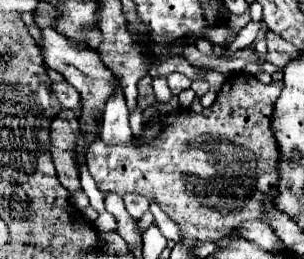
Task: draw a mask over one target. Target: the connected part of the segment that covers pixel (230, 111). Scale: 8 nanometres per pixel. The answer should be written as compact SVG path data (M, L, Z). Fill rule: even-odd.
M235 74L235 76L229 76L227 82L223 84L223 88L219 90L217 94L217 100L213 102L211 108L205 108L201 114L195 114L191 110L181 110L181 112L173 112L173 114L167 114L167 116L155 116L153 120L147 120L143 124L143 130L139 134L135 134L127 144L119 144L119 146L109 146L105 144L101 138L95 140L87 152L87 168L89 168L89 174L93 176L97 188L105 194L109 192L115 192L119 196L127 194L127 192L135 192L135 194L141 194L145 196L149 202L157 202L161 206L161 210L173 220L177 222L177 226L181 228L183 232L183 238L185 242L195 242L195 240L209 240L209 242L215 242L215 240L221 240L225 236L229 236L229 232L233 228L239 226L239 222L243 220L263 220L265 218L265 212L263 212L263 202L273 202L273 194L277 192L277 144L275 144L275 136L271 132L271 114L273 114L273 104L275 100L279 98L281 94L281 88L283 84L281 82L271 82L271 84L261 84L255 76L243 76L243 74Z

